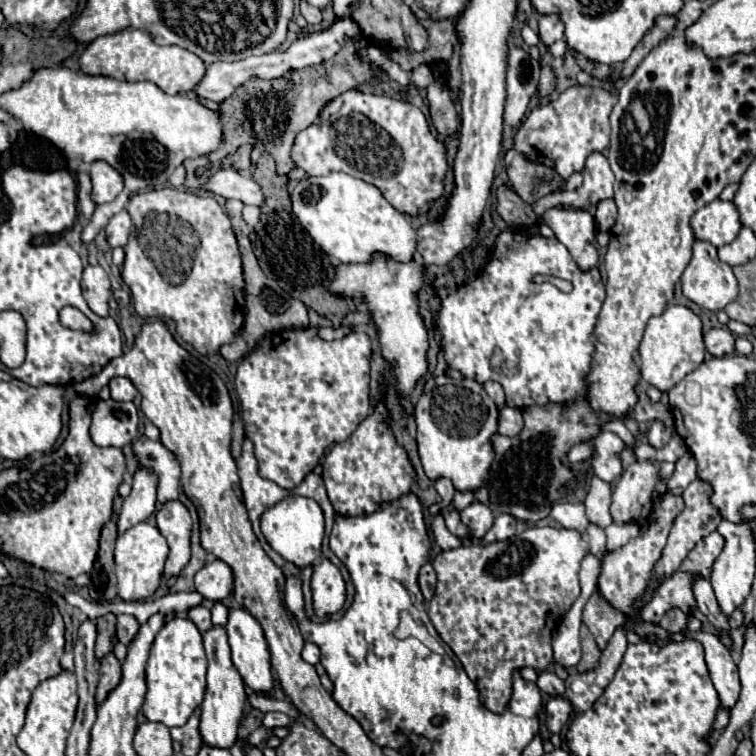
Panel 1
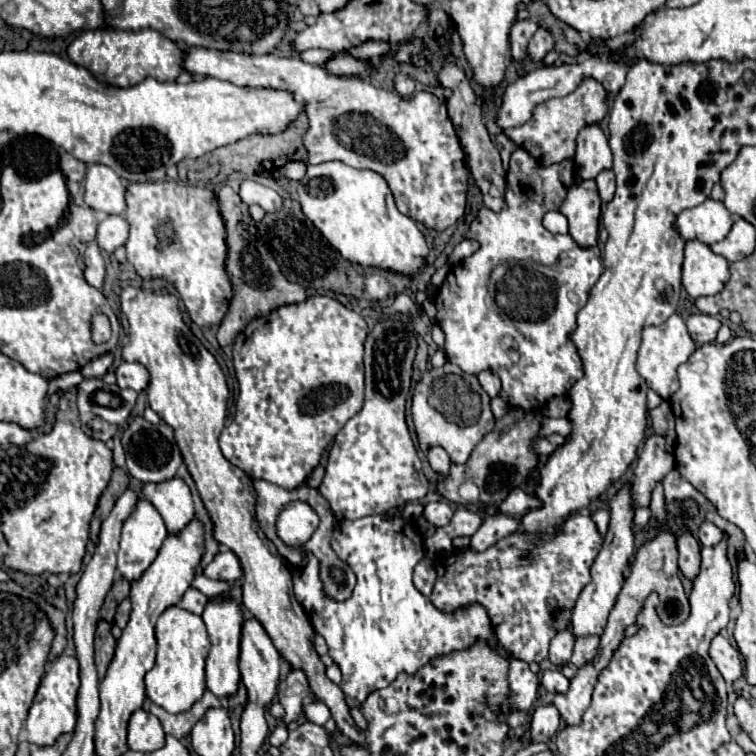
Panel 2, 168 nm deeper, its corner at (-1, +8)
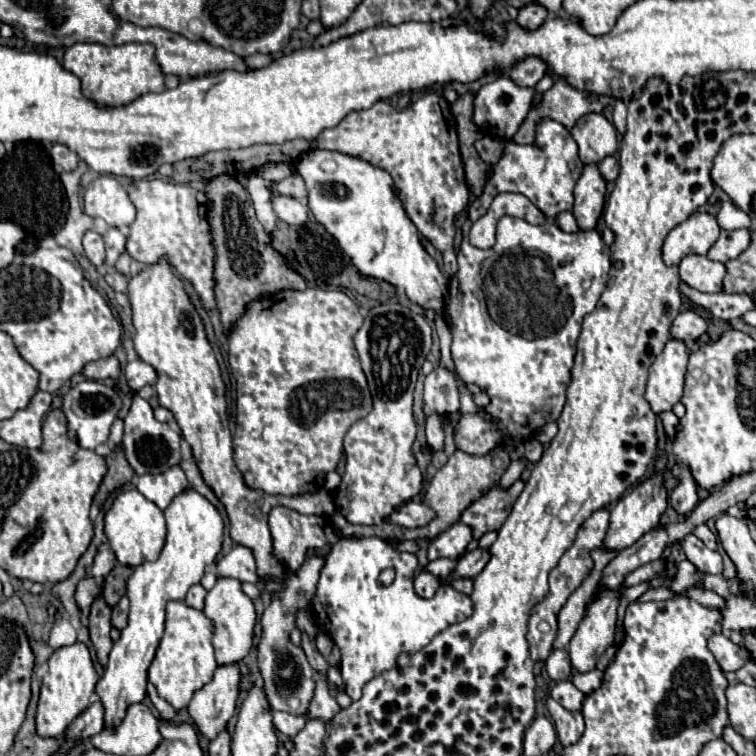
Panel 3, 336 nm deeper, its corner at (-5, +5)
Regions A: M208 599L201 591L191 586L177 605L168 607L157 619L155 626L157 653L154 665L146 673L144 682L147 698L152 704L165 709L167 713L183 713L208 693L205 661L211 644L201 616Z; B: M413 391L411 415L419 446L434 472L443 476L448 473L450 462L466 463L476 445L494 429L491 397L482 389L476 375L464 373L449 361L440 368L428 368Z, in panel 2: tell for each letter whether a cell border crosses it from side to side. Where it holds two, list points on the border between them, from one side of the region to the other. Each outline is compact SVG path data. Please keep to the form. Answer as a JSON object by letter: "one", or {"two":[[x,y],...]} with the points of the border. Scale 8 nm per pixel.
{"A":{"two":[[177,603],[180,607],[200,615]]},"B":{"two":[[425,452],[431,445],[437,444],[447,452],[451,461]]}}

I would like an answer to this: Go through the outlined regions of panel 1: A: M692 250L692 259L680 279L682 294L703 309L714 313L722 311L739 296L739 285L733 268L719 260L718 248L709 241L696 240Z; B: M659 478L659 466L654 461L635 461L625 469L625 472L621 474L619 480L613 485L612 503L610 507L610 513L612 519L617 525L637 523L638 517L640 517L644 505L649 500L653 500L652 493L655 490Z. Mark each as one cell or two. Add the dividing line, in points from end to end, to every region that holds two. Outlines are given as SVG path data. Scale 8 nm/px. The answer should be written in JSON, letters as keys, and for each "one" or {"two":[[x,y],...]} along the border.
{"A":"one","B":"one"}

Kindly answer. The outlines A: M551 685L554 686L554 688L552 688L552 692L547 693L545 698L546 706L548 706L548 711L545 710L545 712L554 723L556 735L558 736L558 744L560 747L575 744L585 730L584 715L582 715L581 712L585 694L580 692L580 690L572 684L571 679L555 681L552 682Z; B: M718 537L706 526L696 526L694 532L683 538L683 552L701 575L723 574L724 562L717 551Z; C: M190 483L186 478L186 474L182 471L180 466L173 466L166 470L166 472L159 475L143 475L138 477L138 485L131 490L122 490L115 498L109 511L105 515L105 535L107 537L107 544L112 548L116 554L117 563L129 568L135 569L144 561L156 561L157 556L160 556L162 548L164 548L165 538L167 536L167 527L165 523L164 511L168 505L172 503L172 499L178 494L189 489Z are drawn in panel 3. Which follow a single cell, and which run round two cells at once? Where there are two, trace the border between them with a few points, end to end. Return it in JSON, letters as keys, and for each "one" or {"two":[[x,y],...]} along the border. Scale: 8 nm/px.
{"A":{"two":[[547,696],[551,696],[569,710],[580,710]]},"B":{"two":[[693,532],[708,547],[716,550]]},"C":{"two":[[134,487],[148,498],[162,511]]}}

